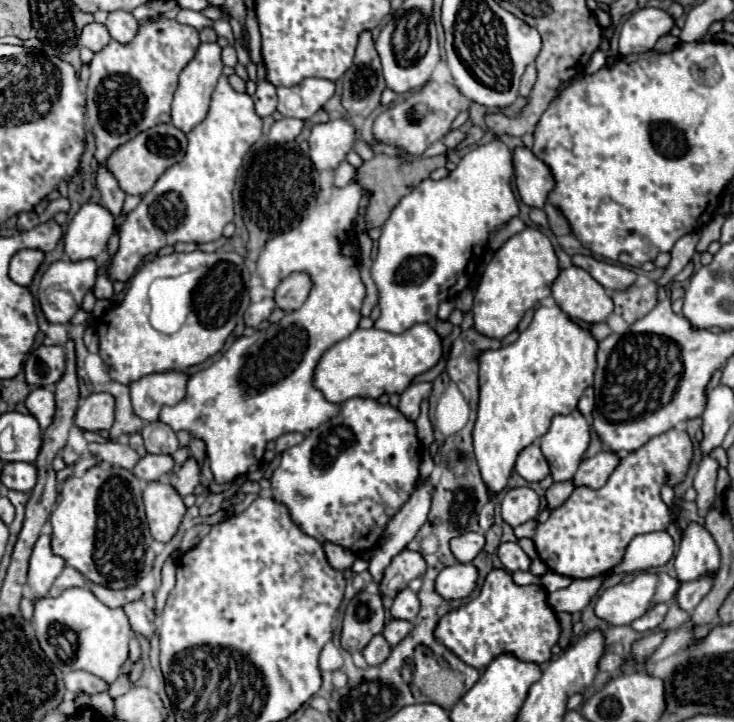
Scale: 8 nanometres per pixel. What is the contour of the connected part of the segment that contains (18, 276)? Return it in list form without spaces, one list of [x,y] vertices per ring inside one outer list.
[[[36,249],[18,251],[10,261],[10,279],[18,285],[28,287],[32,283],[36,269],[40,267],[42,259],[44,259],[42,251],[36,251]]]

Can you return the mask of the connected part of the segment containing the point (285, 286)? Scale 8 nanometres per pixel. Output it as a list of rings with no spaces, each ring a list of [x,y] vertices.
[[[292,273],[276,287],[274,303],[282,311],[300,309],[300,305],[308,299],[310,289],[312,289],[312,281],[306,273]]]

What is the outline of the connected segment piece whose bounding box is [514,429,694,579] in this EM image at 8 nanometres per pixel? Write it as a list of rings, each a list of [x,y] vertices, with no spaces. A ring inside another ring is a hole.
[[[670,429],[652,437],[638,451],[624,455],[602,489],[576,487],[568,501],[550,513],[546,523],[524,523],[514,529],[516,537],[530,537],[544,565],[560,575],[588,579],[608,573],[624,559],[628,543],[646,531],[664,531],[670,525],[670,509],[660,497],[664,483],[676,487],[686,479],[694,459],[694,445],[686,431]]]

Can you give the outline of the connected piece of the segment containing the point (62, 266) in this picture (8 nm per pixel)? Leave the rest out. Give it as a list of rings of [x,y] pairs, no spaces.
[[[84,259],[84,261],[54,261],[46,273],[40,279],[40,291],[38,301],[44,317],[50,323],[70,323],[72,315],[80,309],[78,301],[84,299],[84,295],[94,287],[98,275],[98,261],[96,259]]]

